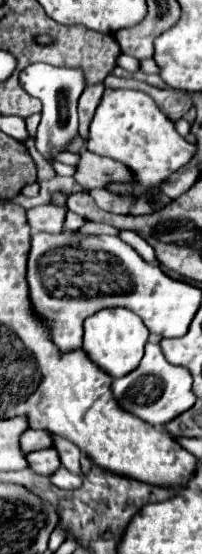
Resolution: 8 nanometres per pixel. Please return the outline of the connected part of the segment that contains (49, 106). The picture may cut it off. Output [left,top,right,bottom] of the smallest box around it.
[20,64,86,160]

